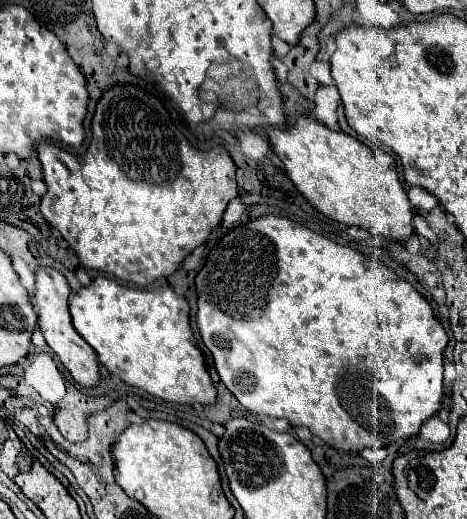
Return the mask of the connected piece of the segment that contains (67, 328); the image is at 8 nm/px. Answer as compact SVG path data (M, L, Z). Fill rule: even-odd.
M37 267L35 271L35 295L33 295L33 305L37 307L39 315L39 329L47 341L47 345L55 351L59 361L69 369L73 379L85 387L97 385L99 379L99 369L97 369L97 355L91 345L83 341L83 337L75 331L67 307L67 297L71 295L71 289L67 285L67 279L61 271L55 271L51 267Z

